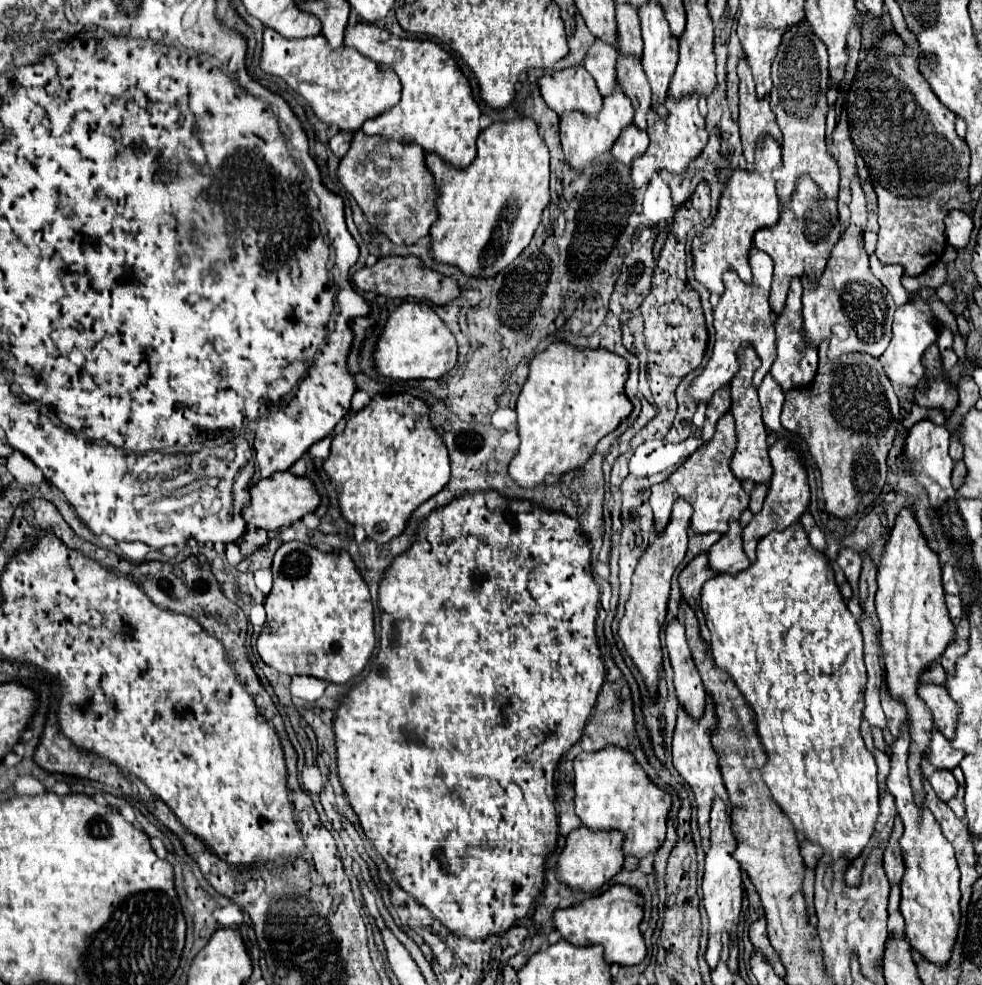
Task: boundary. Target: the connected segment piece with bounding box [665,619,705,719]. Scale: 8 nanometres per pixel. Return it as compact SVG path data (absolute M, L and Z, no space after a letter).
M673 619L665 627L665 645L675 671L675 689L679 703L689 715L697 719L705 709L705 687L701 683L701 677L697 675L697 667L685 639L685 625L679 619Z

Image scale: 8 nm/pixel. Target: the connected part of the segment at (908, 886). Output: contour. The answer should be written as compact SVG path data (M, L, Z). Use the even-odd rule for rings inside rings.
M907 723L901 727L899 739L893 743L891 773L887 777L887 789L895 797L897 811L903 819L905 833L901 837L901 855L905 863L905 875L901 879L901 915L905 919L905 933L911 947L937 967L945 967L951 959L951 951L959 931L959 869L951 843L943 837L935 817L927 809L919 809L913 801L913 791L907 775L907 753L909 753L909 731Z

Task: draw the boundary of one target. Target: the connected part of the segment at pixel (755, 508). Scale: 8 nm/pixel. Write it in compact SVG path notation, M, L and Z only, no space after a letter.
M745 481L743 489L751 495L751 503L749 503L751 513L759 513L761 505L763 505L763 499L767 495L767 485L765 483L749 483L749 481Z

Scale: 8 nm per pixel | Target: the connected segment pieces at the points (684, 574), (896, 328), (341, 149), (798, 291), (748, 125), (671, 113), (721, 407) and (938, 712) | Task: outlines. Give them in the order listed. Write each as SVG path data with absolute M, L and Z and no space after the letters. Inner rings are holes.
M701 553L697 555L681 573L679 573L679 585L681 585L681 593L687 599L689 607L697 613L699 625L701 625L701 635L705 641L709 641L709 629L705 625L705 617L701 611L701 587L707 579L715 577L717 573L709 567L709 555Z
M915 293L911 295L911 301L903 307L899 307L895 311L895 319L893 319L893 337L891 337L891 343L889 347L885 349L885 353L879 357L887 377L893 381L893 383L899 383L899 385L909 385L909 387L915 387L919 383L919 379L923 377L923 365L921 365L921 355L927 351L928 346L937 343L937 329L933 329L929 325L929 319L931 319L931 311L927 307L927 303Z
M339 131L337 135L331 137L329 145L331 145L331 149L333 149L333 153L335 153L337 157L343 157L343 155L349 151L351 139L353 139L353 133L349 133L349 131Z
M793 279L793 287L789 289L789 299L785 303L785 311L781 311L781 315L777 315L777 321L775 321L777 359L771 367L771 375L783 387L783 391L793 389L793 387L807 387L817 373L817 347L809 347L809 343L805 343L805 337L801 335L801 323L803 323L801 295L803 295L801 279Z
M741 57L737 63L737 75L739 75L741 143L743 143L743 155L747 159L747 169L751 171L757 139L763 137L765 133L771 133L775 139L781 139L781 129L779 129L775 115L771 111L770 98L757 99L755 83L753 83L749 63L745 57Z
M685 95L685 99L665 99L665 107L667 107L667 117L662 118L651 109L648 113L647 133L649 133L649 147L645 151L645 155L641 155L641 159L633 161L631 165L631 177L633 177L633 185L641 187L643 183L649 183L651 175L655 171L667 169L671 173L683 173L685 167L691 163L691 159L695 159L703 147L707 145L707 125L705 125L705 117L699 113L697 109L697 101L699 95Z
M721 387L721 391L717 391L717 395L713 395L713 399L707 407L707 417L705 417L705 425L703 425L703 433L701 433L703 443L715 433L717 421L723 417L723 413L729 411L729 407L731 407L729 387Z
M921 685L919 697L927 703L933 713L935 727L947 737L953 739L957 727L957 705L951 699L949 691L941 685Z

